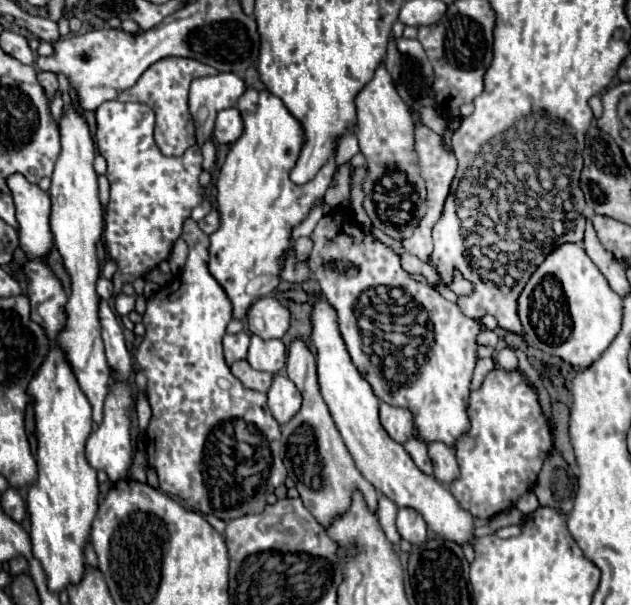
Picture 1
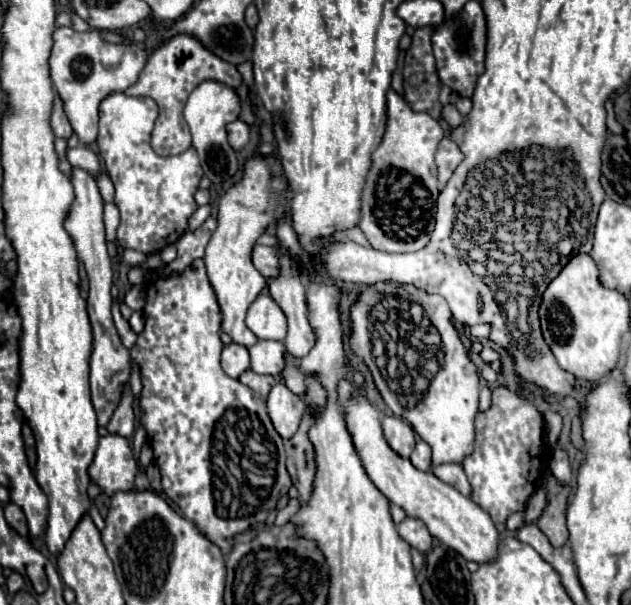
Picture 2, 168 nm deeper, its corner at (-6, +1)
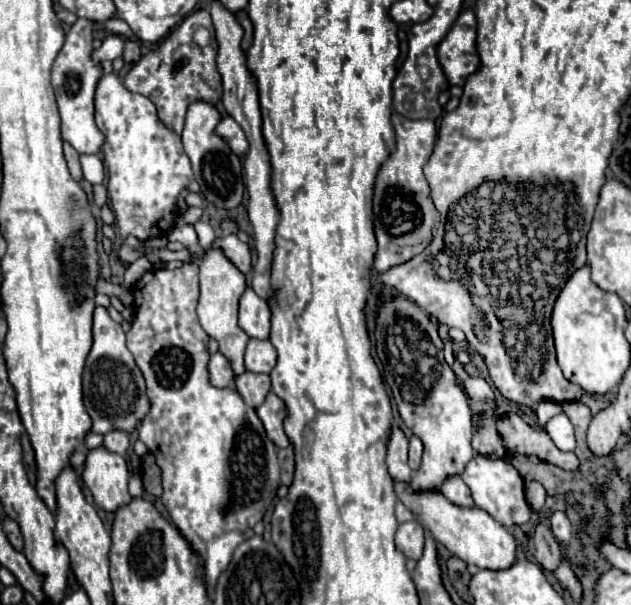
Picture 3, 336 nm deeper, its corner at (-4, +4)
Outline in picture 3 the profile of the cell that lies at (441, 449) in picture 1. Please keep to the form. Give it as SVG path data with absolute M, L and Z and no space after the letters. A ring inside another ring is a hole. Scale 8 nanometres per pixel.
M458 474L448 476L448 478L442 482L440 490L442 490L442 494L444 494L450 502L454 502L454 504L458 504L458 506L472 506L472 504L474 504L474 502L472 502L472 496L470 496L470 488L464 484L462 476L458 476Z

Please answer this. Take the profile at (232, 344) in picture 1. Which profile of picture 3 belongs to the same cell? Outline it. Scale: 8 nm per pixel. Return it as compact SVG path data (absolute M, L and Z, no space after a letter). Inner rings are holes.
M222 352L212 354L210 364L208 364L208 370L210 370L210 382L212 382L212 386L216 386L216 388L230 386L232 380L234 380L232 366L230 366L228 358L226 358Z

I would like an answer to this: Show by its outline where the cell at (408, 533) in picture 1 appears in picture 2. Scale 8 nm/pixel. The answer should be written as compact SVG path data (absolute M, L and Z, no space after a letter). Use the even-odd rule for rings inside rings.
M406 517L400 525L398 525L398 533L400 537L414 549L418 549L420 553L428 553L432 549L432 535L428 533L426 525L420 519L412 519Z

